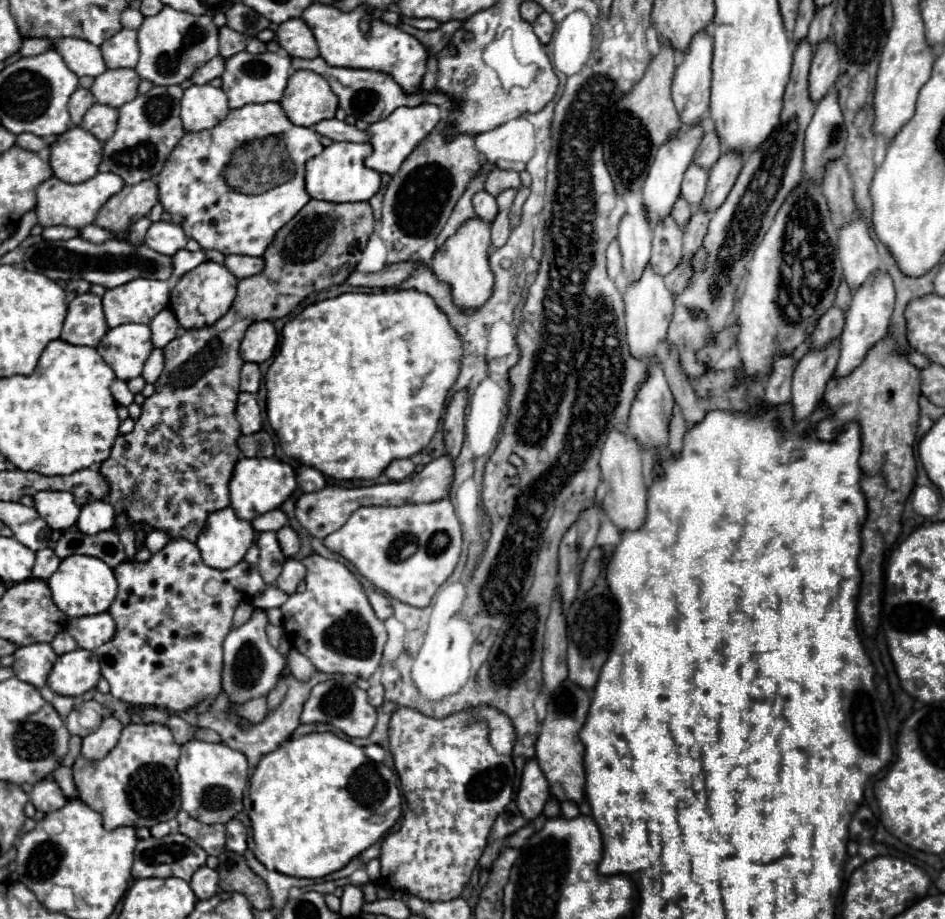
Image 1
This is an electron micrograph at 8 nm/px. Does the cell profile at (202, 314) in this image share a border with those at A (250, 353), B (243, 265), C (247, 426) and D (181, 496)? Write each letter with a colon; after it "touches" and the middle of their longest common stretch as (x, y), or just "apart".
A: apart
B: touches (230, 272)
C: apart
D: touches (219, 317)

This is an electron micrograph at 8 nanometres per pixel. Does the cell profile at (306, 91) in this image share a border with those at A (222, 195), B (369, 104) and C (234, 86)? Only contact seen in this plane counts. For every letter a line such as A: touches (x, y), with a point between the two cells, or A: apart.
A: touches (290, 119)
B: touches (326, 81)
C: touches (285, 88)

